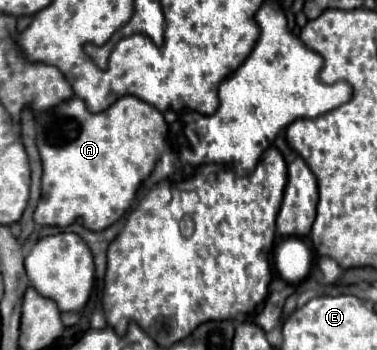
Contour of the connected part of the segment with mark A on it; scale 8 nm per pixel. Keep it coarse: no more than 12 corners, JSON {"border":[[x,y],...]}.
{"border":[[124,95],[36,115],[34,221],[104,231],[170,131]]}

